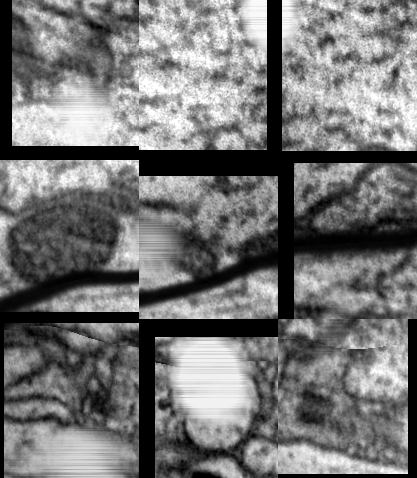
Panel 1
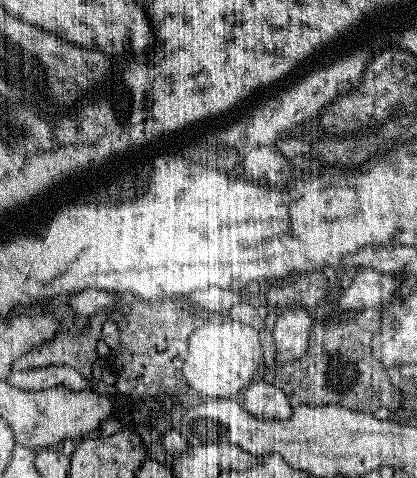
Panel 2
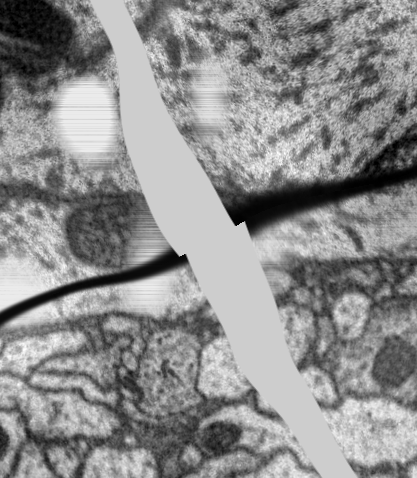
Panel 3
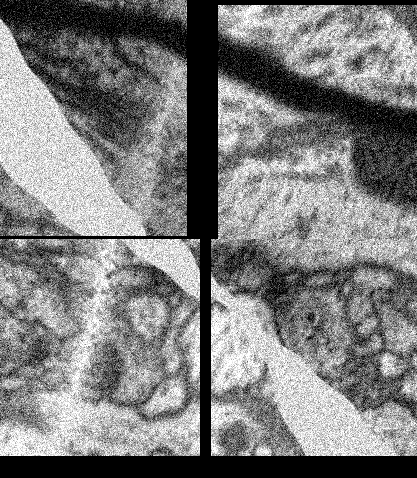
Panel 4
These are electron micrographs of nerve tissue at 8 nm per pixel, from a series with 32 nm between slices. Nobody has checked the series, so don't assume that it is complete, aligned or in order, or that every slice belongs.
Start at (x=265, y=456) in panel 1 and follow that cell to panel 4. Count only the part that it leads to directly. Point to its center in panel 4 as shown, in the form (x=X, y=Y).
(x=170, y=395)

